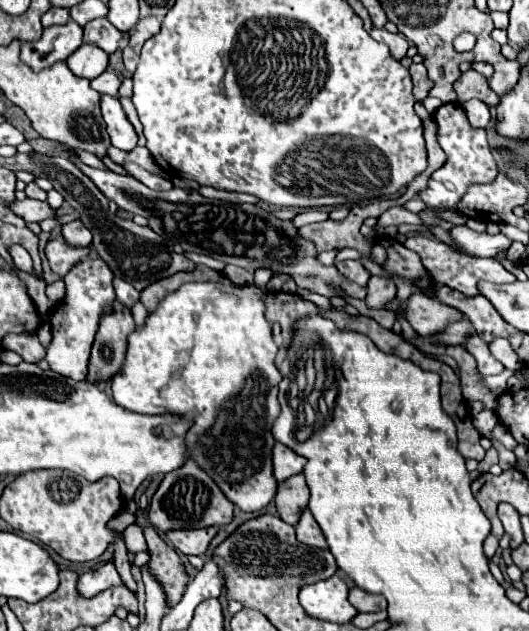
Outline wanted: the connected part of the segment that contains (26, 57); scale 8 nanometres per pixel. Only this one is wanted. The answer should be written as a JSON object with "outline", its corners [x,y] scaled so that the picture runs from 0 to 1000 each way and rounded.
{"outline":[[[130,33],[127,40],[89,43],[74,65],[40,71],[40,94],[66,113],[127,94],[157,68],[157,46]]]}

